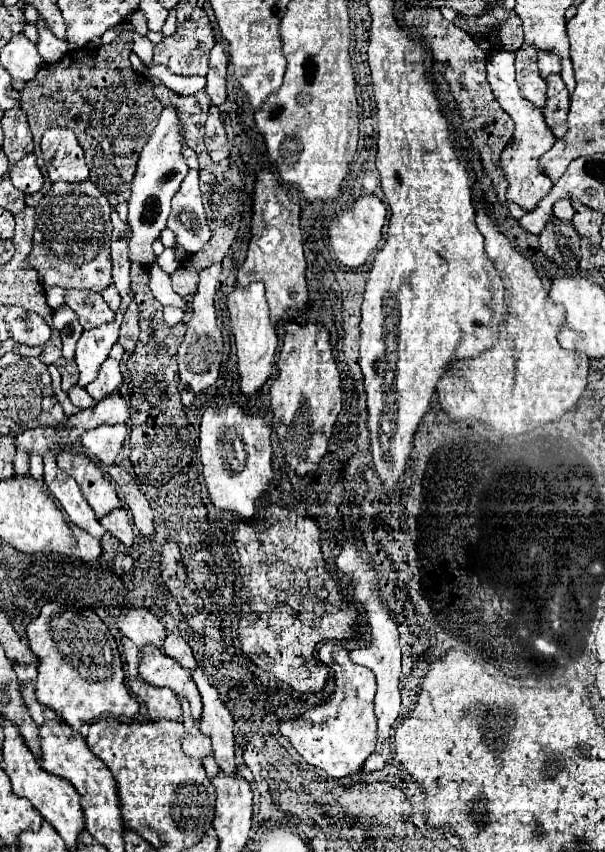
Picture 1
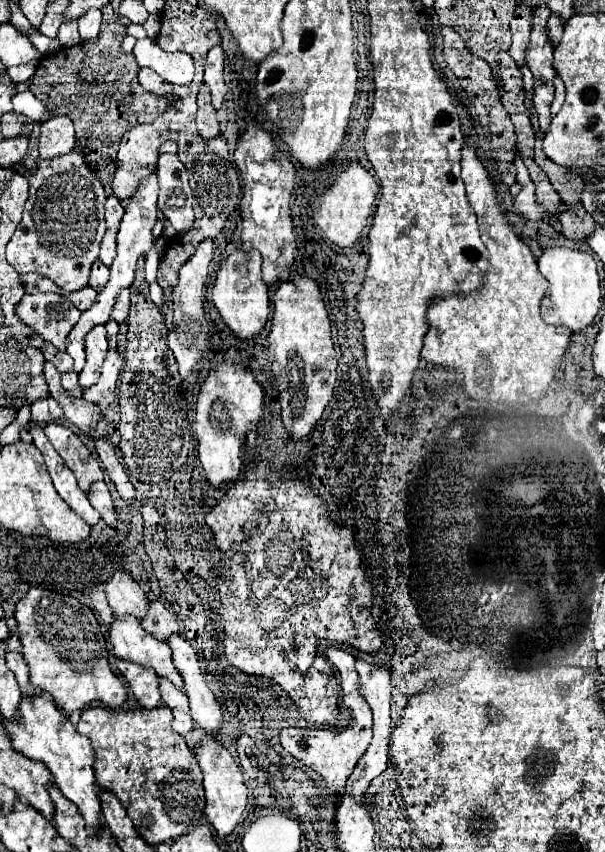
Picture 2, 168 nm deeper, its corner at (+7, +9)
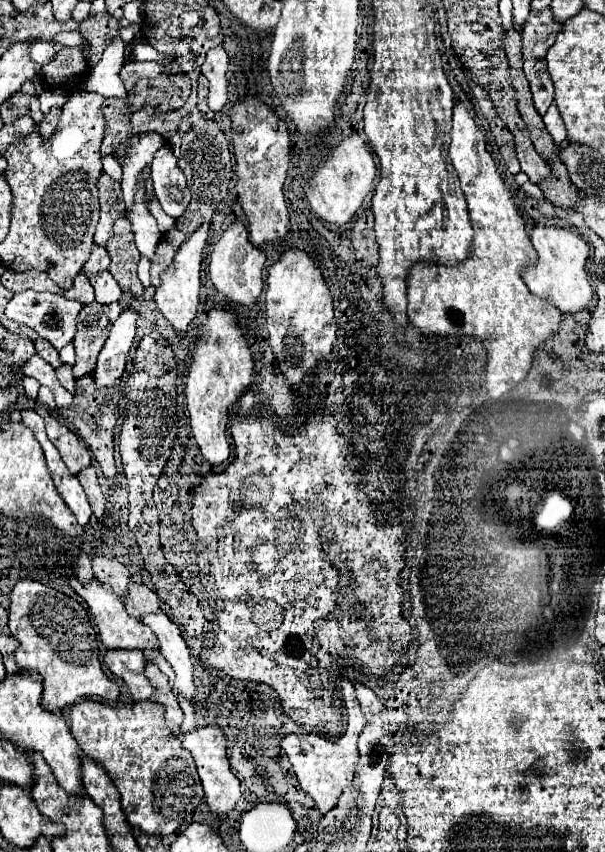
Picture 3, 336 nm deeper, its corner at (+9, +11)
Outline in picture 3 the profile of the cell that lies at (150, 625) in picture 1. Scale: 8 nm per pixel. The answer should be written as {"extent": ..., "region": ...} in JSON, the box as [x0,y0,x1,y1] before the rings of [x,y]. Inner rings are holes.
{"extent":[91,557,131,599],"region":[[[95,557],[91,565],[93,565],[95,579],[99,583],[107,583],[121,599],[125,599],[125,593],[131,583],[131,575],[125,569],[125,565],[121,565],[115,559],[107,559],[107,557]]]}

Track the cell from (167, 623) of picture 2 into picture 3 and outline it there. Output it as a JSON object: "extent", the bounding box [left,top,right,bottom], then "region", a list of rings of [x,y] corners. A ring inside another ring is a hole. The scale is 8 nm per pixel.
{"extent":[123,583,161,619],"region":[[[137,583],[129,585],[129,593],[123,599],[123,603],[125,603],[127,613],[135,619],[145,617],[147,613],[159,613],[159,609],[161,609],[157,595],[149,587],[137,585]]]}

